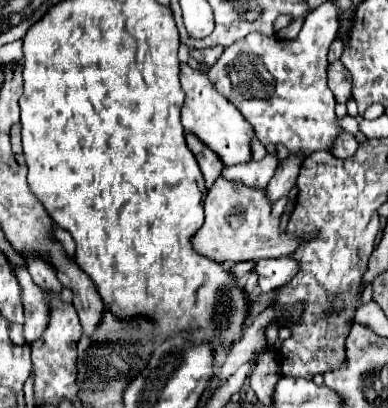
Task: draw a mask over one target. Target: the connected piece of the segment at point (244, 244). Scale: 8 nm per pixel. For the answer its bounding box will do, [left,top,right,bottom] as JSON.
[190,177,300,265]

